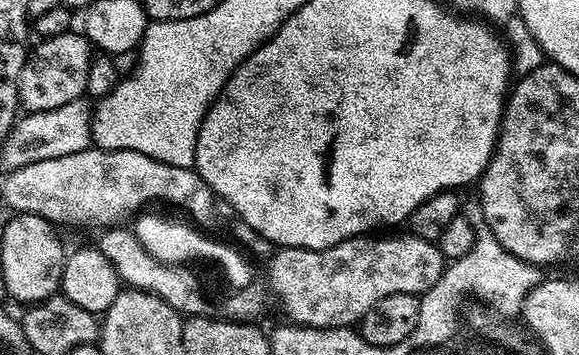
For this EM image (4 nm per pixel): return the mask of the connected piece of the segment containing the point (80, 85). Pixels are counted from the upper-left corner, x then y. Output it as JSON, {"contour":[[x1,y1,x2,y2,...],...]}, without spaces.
{"contour":[[72,31,38,40,25,58,23,71,19,71,17,100,20,108,31,113,51,111,63,107,63,103,71,103,86,96,90,56,88,39]]}

